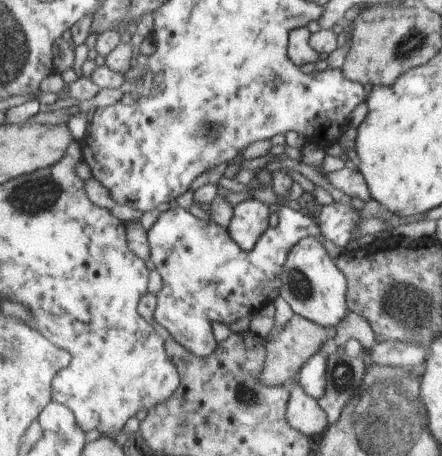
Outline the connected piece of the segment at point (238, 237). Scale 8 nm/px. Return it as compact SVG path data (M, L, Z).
M245 199L233 207L233 216L227 227L232 240L244 252L250 252L268 228L270 210L260 200Z

